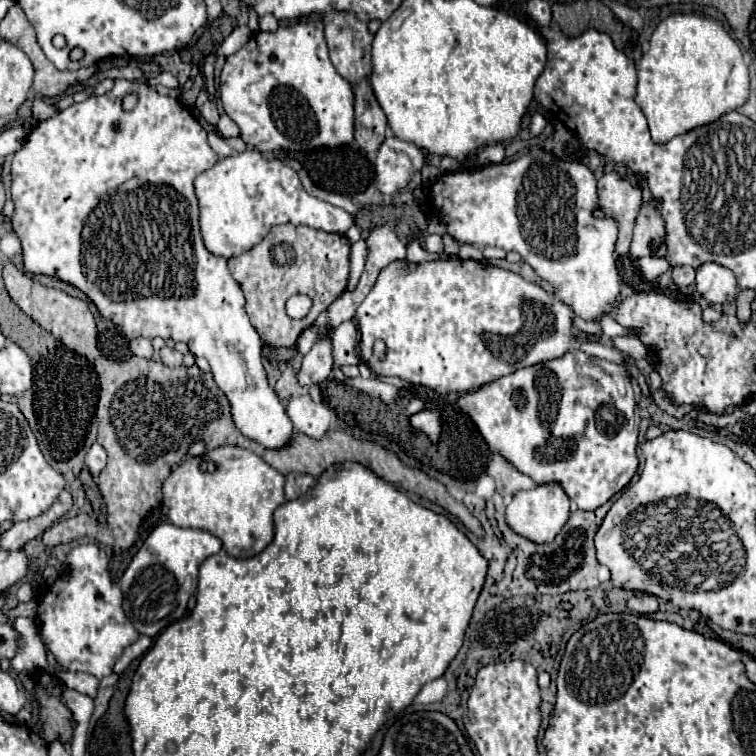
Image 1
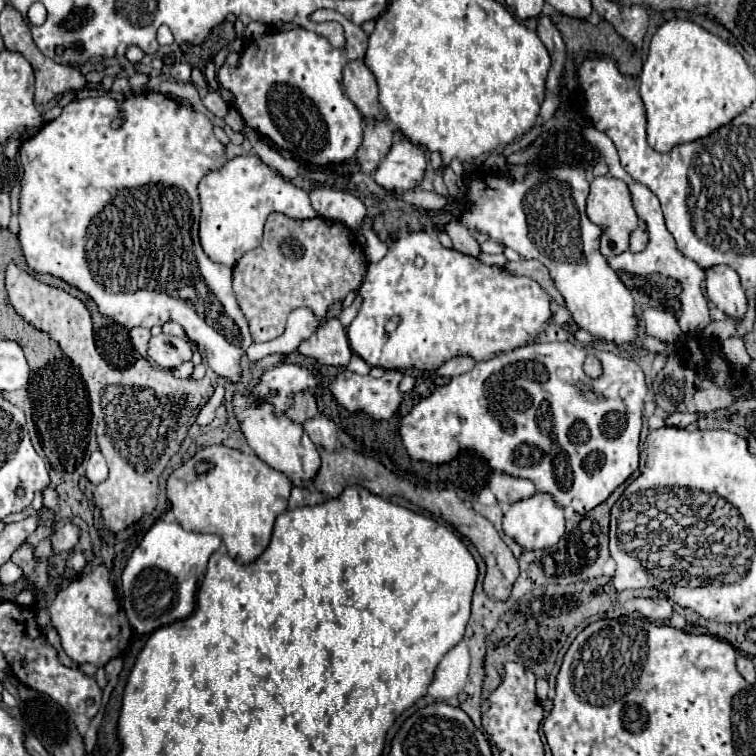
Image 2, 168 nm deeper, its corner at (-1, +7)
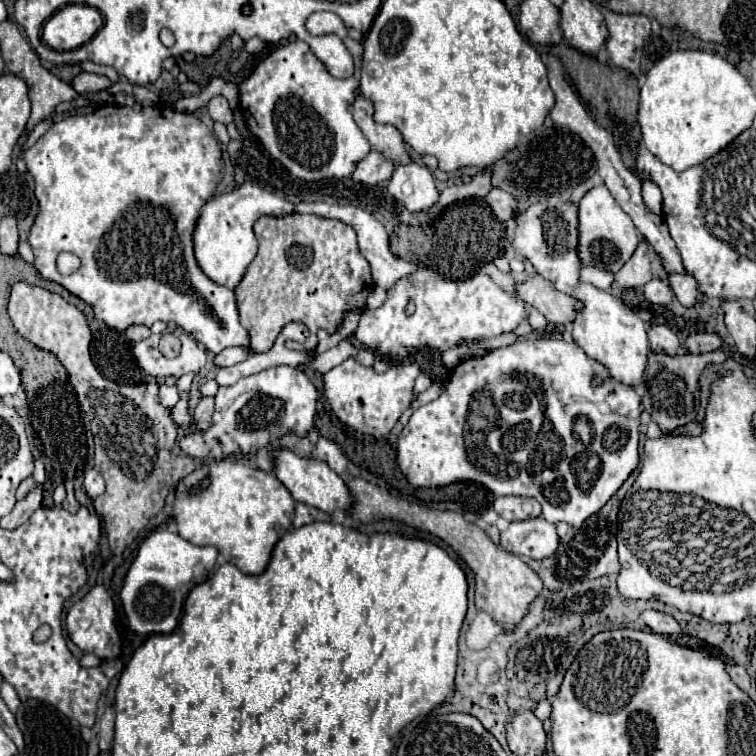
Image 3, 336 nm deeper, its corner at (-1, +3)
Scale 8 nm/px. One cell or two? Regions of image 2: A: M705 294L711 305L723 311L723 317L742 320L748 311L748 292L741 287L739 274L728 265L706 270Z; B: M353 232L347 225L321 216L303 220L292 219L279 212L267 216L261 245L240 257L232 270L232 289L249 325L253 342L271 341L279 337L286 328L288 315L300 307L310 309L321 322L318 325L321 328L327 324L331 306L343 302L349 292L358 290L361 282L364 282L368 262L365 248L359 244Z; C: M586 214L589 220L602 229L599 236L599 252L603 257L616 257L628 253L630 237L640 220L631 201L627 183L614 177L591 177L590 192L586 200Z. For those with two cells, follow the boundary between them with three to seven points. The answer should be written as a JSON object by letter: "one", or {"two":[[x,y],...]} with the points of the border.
{"A":"one","B":"one","C":"one"}

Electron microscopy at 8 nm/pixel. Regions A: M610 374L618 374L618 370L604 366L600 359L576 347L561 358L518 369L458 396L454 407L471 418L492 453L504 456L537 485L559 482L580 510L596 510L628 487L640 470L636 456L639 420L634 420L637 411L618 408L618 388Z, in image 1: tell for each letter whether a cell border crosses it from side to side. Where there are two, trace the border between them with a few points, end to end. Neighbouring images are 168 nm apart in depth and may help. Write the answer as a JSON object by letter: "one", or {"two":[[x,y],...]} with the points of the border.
{"A":"one"}

